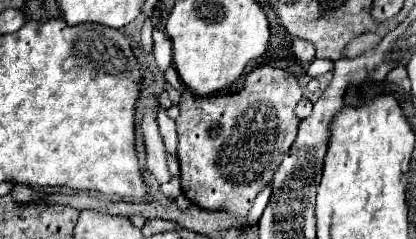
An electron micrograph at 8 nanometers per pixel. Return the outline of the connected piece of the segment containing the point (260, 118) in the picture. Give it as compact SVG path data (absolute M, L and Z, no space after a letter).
M268 65L254 69L246 77L244 89L234 95L196 97L184 91L176 119L184 195L206 211L222 211L242 221L296 139L300 119L294 109L300 99L302 87L296 77Z

